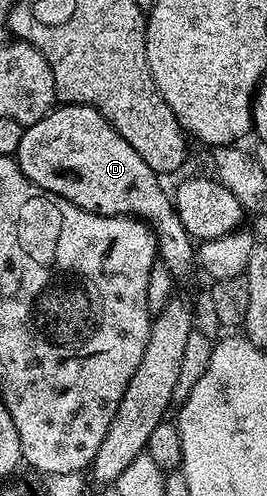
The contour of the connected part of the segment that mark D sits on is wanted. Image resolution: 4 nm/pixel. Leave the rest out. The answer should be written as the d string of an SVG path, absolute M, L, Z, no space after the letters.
M57 105L48 115L44 115L35 125L25 128L23 141L19 141L16 153L17 164L23 173L35 185L100 215L131 215L143 223L148 223L157 238L157 253L160 262L171 269L174 280L181 278L195 267L195 240L183 229L183 221L179 221L179 213L173 207L170 192L161 188L162 180L156 171L123 141L123 137L107 120L94 109L80 105Z

